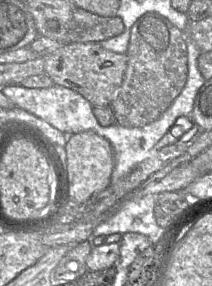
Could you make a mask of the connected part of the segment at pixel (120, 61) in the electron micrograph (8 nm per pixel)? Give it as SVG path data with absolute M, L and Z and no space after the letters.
M99 42L63 44L54 53L45 56L45 73L54 84L81 94L93 107L110 106L120 89L127 69L126 54L103 48Z

